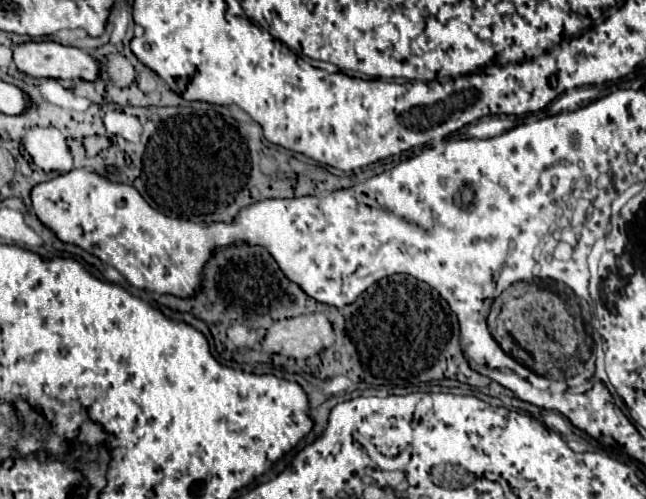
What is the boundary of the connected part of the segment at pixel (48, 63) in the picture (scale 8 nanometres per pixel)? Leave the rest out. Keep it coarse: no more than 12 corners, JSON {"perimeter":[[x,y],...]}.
{"perimeter":[[53,41],[15,49],[21,73],[97,81],[91,53]]}

